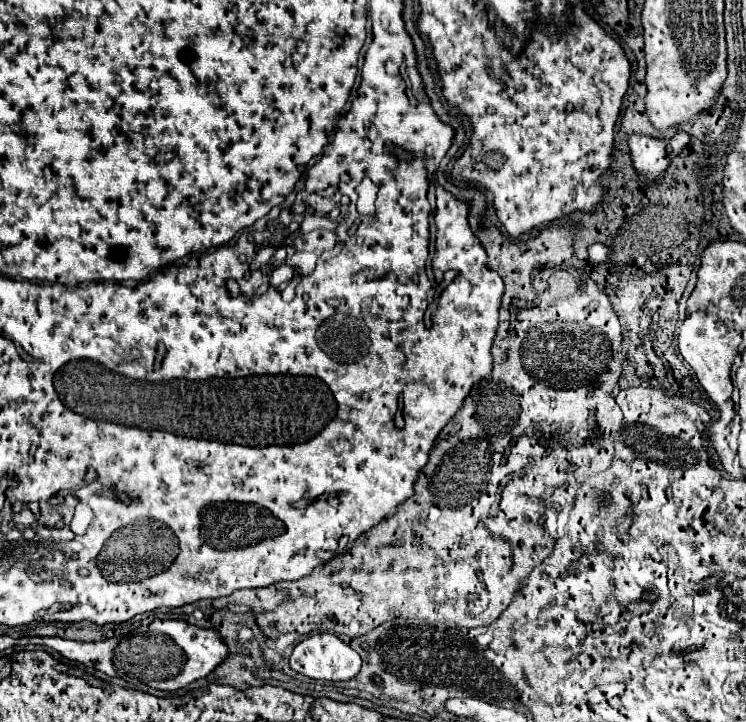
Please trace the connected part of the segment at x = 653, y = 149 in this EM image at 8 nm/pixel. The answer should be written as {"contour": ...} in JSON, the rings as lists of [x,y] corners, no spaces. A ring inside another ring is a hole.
{"contour":[[[678,131],[672,139],[656,139],[644,133],[632,133],[628,137],[632,163],[646,181],[658,179],[658,175],[670,165],[670,157],[678,155],[688,141],[690,135],[684,131]]]}

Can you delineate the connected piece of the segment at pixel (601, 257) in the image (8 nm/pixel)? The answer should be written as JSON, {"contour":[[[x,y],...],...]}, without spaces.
{"contour":[[[590,245],[588,247],[588,255],[590,255],[590,261],[594,265],[602,265],[602,263],[608,263],[608,247],[604,245]]]}

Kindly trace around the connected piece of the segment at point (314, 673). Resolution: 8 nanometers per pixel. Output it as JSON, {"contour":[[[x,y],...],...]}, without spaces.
{"contour":[[[316,633],[298,643],[290,667],[318,681],[346,681],[358,675],[360,655],[334,633]]]}

